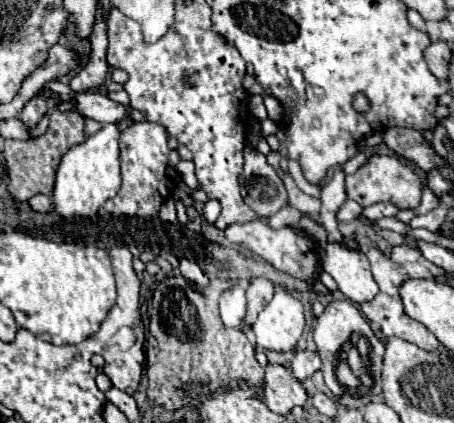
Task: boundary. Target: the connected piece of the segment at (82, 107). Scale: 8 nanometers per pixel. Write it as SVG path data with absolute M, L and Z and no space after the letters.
M85 91L85 93L73 93L71 97L77 101L77 111L83 117L95 119L103 125L105 123L119 123L119 121L127 119L127 115L129 115L127 105L111 101L111 99L107 99L105 95L99 95L99 93Z

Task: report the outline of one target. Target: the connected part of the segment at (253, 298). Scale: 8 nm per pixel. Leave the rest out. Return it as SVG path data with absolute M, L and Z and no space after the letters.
M257 277L249 283L249 287L247 287L247 317L243 321L243 327L251 325L257 319L259 311L273 299L273 291L275 291L275 285L265 277Z

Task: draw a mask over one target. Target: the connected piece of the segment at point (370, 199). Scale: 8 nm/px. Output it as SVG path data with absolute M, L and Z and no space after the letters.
M373 155L363 167L357 169L357 173L345 177L345 187L347 187L349 199L355 199L361 207L367 207L379 201L389 201L389 203L395 203L397 207L415 209L421 201L421 179L415 175L411 167L403 165L393 155Z

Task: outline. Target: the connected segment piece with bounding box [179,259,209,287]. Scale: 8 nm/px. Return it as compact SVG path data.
M179 259L179 269L181 269L181 275L187 277L189 281L193 281L195 285L199 287L205 287L209 283L209 277L199 269L199 265L195 261L189 261L189 259Z

